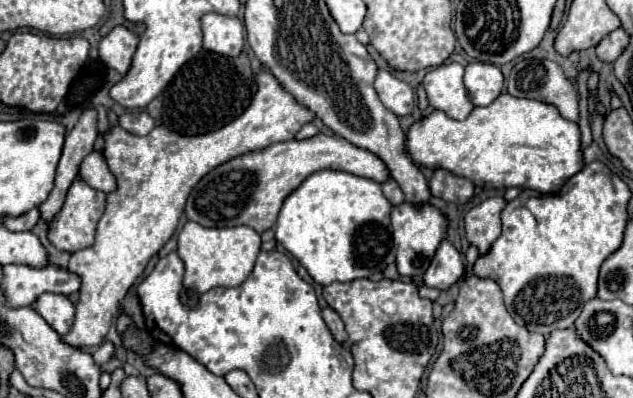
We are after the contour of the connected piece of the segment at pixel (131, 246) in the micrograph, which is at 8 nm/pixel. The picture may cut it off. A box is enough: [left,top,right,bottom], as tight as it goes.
[64,70,314,348]

